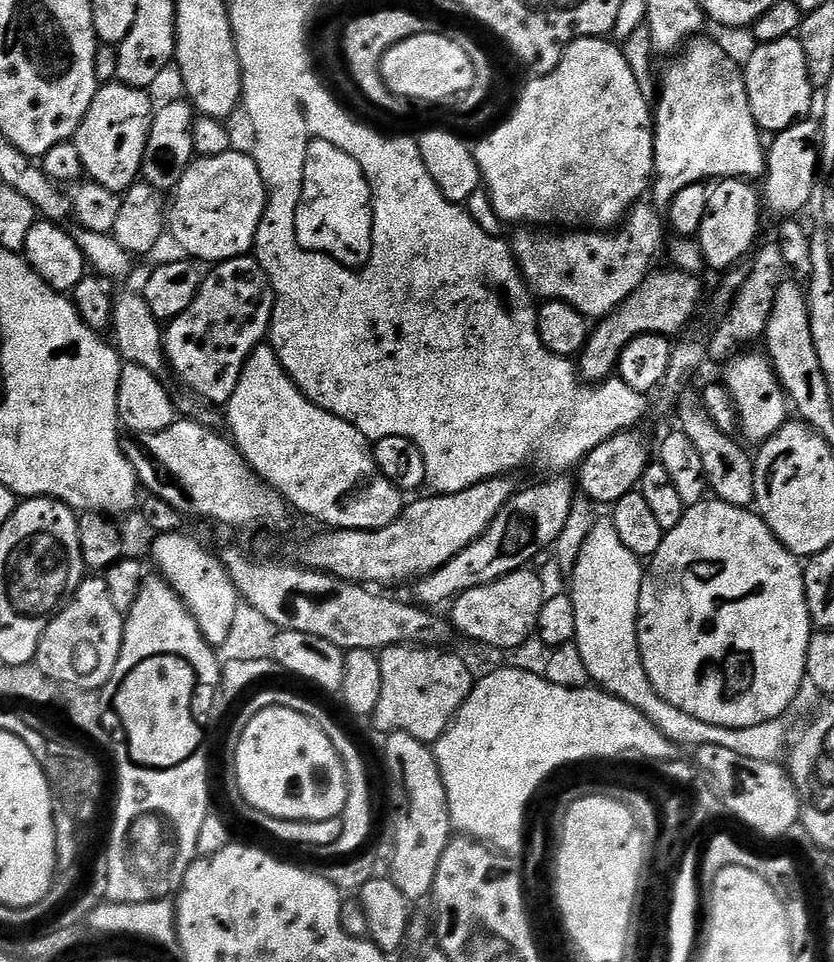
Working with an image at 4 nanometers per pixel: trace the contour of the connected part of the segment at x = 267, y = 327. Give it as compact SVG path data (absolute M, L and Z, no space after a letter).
M252 254L224 260L209 272L212 273L203 277L200 293L196 295L192 305L177 320L167 325L164 333L164 355L168 357L168 368L176 371L177 378L189 388L185 389L193 397L224 406L234 394L250 354L268 340L268 332L272 329L276 292L263 264Z

